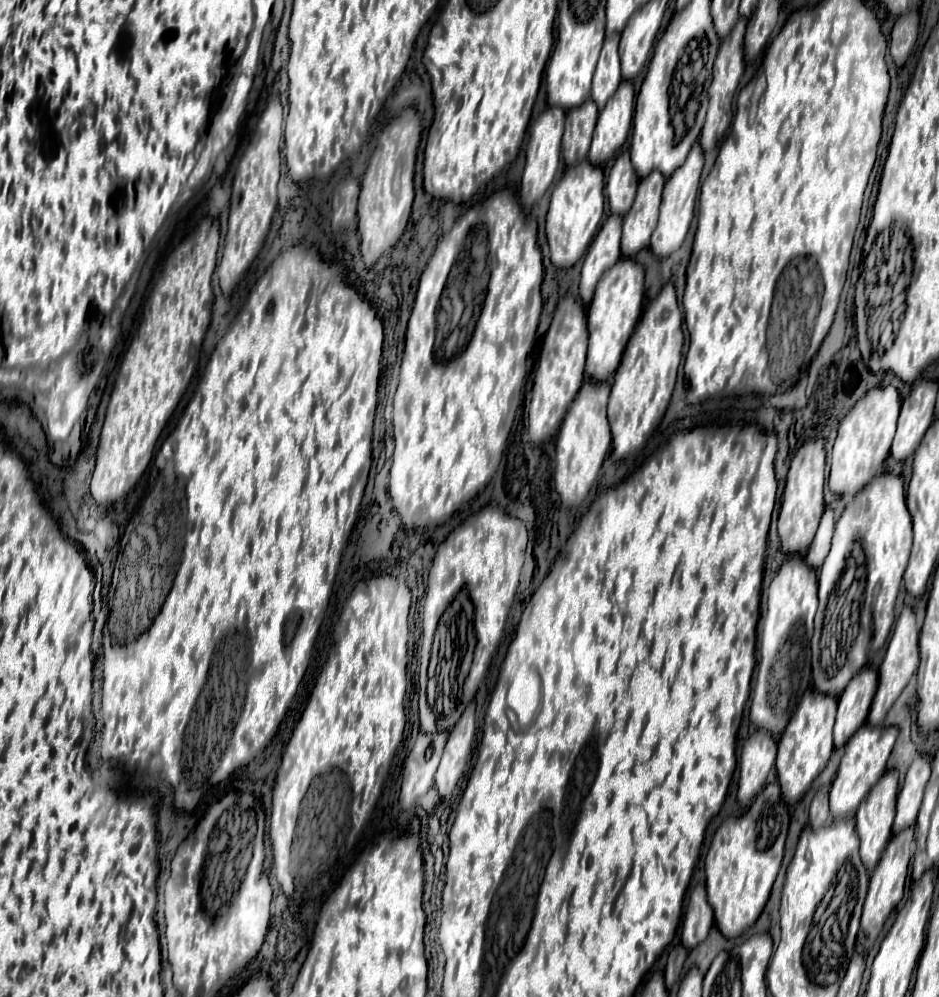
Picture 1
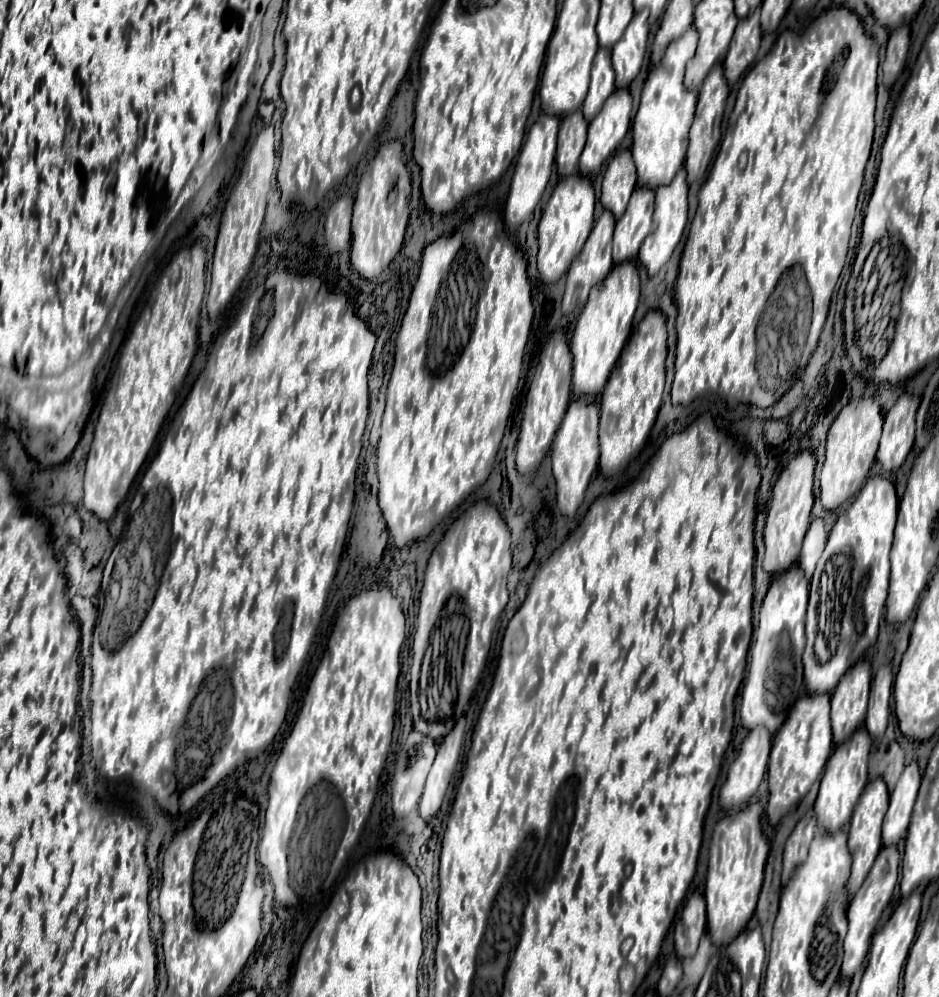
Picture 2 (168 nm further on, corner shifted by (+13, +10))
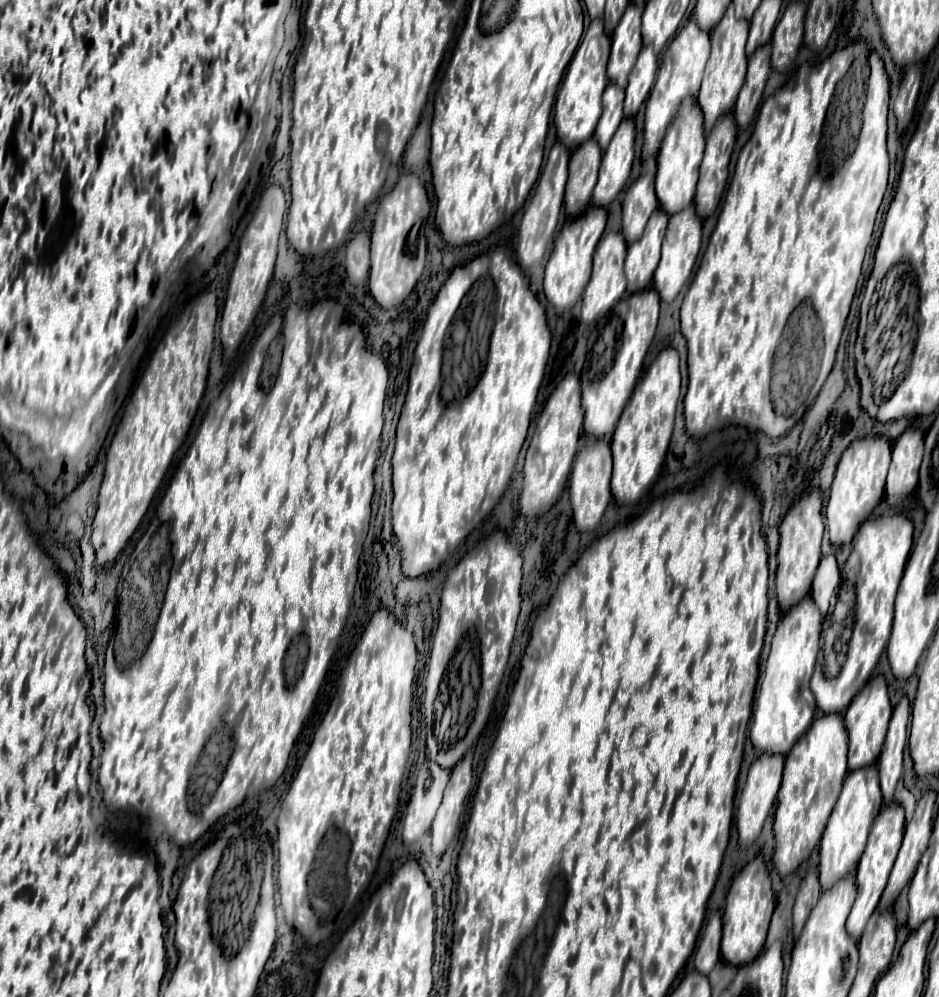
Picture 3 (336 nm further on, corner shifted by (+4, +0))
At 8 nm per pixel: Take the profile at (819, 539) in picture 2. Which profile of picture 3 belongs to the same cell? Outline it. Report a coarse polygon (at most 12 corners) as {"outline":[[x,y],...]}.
{"outline":[[833,555],[823,557],[811,597],[823,617],[837,595],[841,573]]}

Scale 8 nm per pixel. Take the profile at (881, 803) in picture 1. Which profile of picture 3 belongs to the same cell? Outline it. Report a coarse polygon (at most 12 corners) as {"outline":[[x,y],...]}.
{"outline":[[901,805],[883,807],[857,867],[847,931],[861,939],[877,909],[905,829]]}

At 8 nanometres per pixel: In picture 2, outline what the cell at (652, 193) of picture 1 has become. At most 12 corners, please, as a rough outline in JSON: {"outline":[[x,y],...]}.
{"outline":[[638,185],[616,221],[612,257],[636,259],[652,231],[654,191]]}

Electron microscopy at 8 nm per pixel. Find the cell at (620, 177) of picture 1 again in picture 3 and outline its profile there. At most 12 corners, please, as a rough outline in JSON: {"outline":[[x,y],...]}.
{"outline":[[649,167],[623,201],[623,235],[635,243],[659,207]]}

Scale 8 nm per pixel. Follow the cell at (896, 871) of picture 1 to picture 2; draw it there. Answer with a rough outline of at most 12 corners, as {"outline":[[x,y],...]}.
{"outline":[[884,845],[848,905],[842,977],[852,977],[890,903],[900,855]]}

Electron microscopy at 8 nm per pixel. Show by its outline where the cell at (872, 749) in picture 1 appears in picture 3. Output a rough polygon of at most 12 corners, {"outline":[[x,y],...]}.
{"outline":[[877,767],[851,771],[819,845],[827,891],[857,869],[883,805]]}

